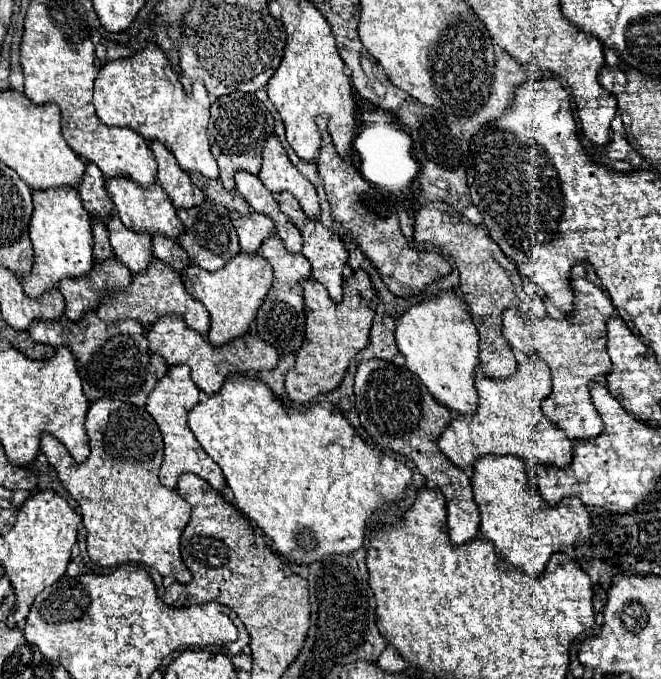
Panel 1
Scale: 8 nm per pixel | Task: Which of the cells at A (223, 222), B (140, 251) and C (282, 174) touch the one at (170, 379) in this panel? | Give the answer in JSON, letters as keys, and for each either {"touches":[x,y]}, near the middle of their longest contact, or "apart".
{"A":"apart","B":"apart","C":"apart"}

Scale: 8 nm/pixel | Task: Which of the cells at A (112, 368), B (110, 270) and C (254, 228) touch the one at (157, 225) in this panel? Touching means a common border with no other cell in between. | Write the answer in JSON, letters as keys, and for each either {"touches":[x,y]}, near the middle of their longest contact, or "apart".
{"A":"apart","B":"apart","C":"apart"}

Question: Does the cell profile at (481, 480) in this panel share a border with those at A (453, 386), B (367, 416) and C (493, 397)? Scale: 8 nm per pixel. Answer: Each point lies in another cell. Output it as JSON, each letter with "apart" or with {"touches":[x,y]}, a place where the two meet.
{"A":"apart","B":{"touches":[473,500]},"C":{"touches":[499,455]}}

